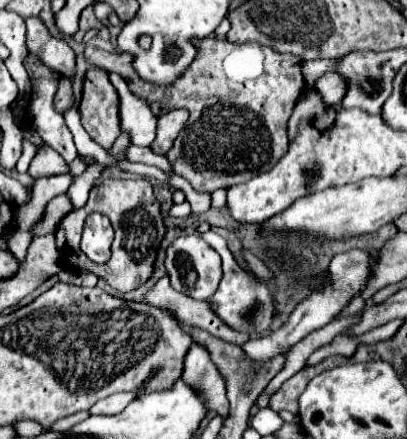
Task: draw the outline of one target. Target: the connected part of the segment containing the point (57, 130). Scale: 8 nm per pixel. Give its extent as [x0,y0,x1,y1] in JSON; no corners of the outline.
[23,54,77,164]

